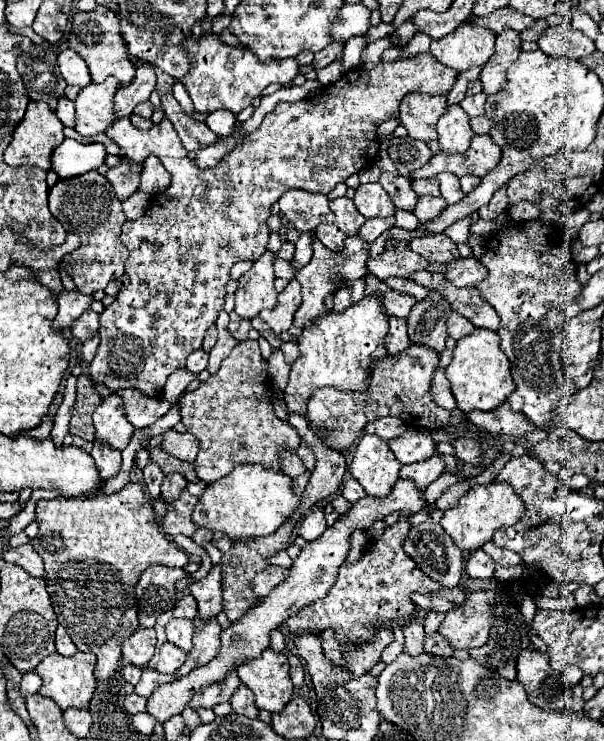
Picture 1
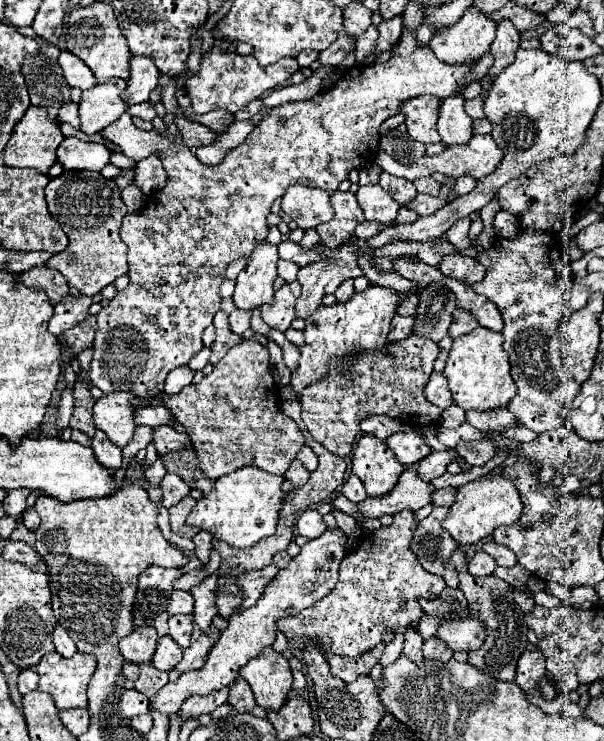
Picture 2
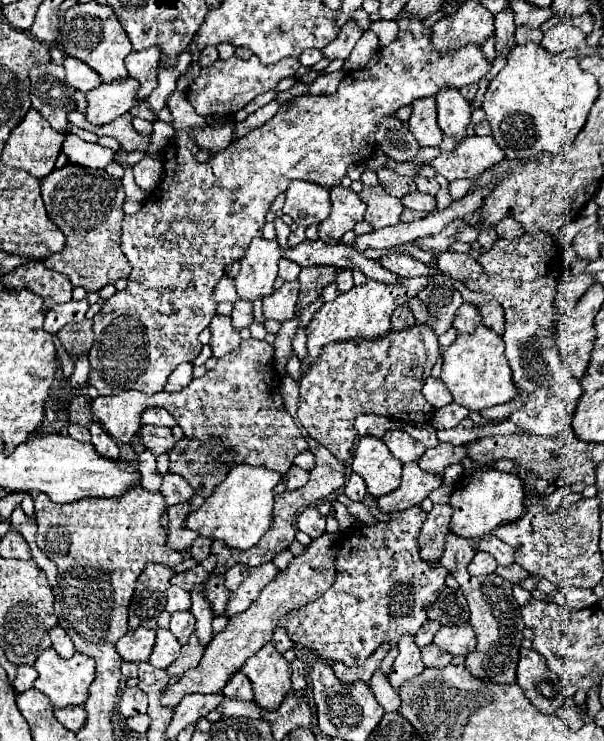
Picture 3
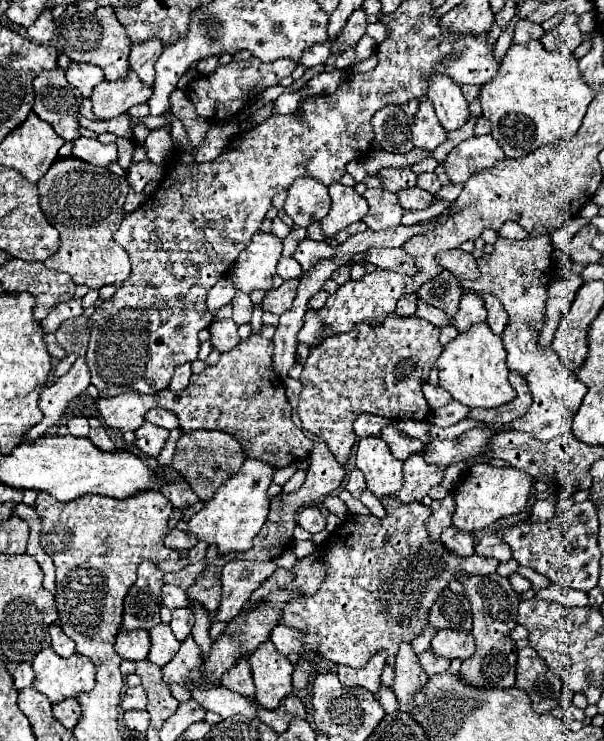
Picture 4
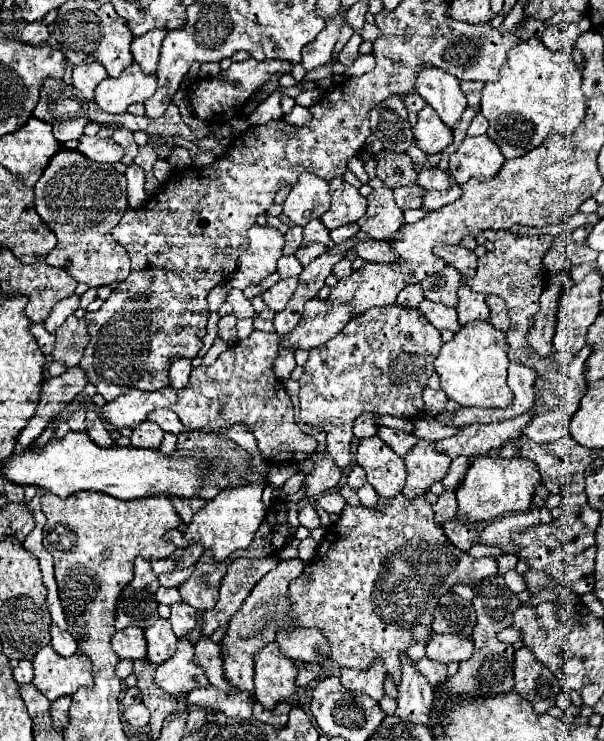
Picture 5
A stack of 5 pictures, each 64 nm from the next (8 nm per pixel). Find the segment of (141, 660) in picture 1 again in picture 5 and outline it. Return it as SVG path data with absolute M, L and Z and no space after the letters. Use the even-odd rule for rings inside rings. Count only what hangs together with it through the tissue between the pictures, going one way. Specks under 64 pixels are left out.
M124 628L112 636L112 648L120 658L138 660L146 658L146 640L142 628Z

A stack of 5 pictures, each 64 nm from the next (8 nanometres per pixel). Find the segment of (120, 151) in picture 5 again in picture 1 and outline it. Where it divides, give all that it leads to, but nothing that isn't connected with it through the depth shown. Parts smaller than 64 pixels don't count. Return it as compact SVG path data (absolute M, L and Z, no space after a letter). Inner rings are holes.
M66 138L52 154L52 170L64 180L80 176L90 170L98 170L106 160L106 148L102 144L82 144Z

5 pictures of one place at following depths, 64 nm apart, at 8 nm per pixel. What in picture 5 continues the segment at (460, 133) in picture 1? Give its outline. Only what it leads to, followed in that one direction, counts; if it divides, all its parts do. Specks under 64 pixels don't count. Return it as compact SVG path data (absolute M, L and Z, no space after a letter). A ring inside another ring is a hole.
M420 64L416 94L420 94L450 128L454 128L466 108L466 96L460 90L460 80L432 64Z

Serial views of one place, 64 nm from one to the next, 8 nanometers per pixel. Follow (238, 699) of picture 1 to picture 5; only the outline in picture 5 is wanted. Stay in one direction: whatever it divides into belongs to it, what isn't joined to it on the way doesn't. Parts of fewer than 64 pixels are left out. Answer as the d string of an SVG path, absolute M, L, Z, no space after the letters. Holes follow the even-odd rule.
M290 558L290 560L280 560L280 564L264 576L252 588L248 600L244 600L242 608L232 616L228 622L228 632L222 640L222 652L224 652L224 672L232 684L236 684L242 690L252 692L254 688L254 656L258 650L264 648L264 644L276 640L278 630L290 630L294 628L294 618L290 614L292 602L288 598L288 584L292 578L300 576L304 570L304 562L300 558Z

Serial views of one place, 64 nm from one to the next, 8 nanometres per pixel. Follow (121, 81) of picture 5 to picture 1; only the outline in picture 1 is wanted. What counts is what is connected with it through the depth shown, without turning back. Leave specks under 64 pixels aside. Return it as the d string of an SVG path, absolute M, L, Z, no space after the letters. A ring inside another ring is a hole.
M108 78L102 84L90 84L82 88L76 98L76 130L82 136L94 136L104 132L116 118L114 112L114 94L118 92L120 82Z

